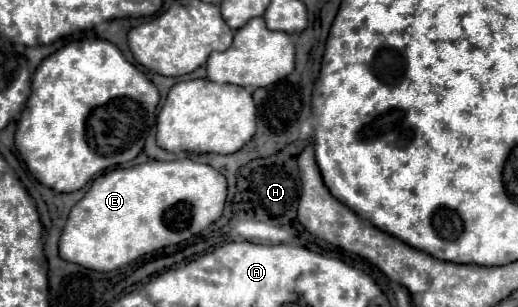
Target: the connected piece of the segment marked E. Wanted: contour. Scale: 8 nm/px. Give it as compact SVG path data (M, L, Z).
M190 158L176 162L148 160L132 168L111 168L92 182L86 196L70 210L60 236L60 256L68 262L98 272L122 268L142 256L158 252L164 246L174 246L200 234L222 214L226 194L226 178L212 166L192 162Z

